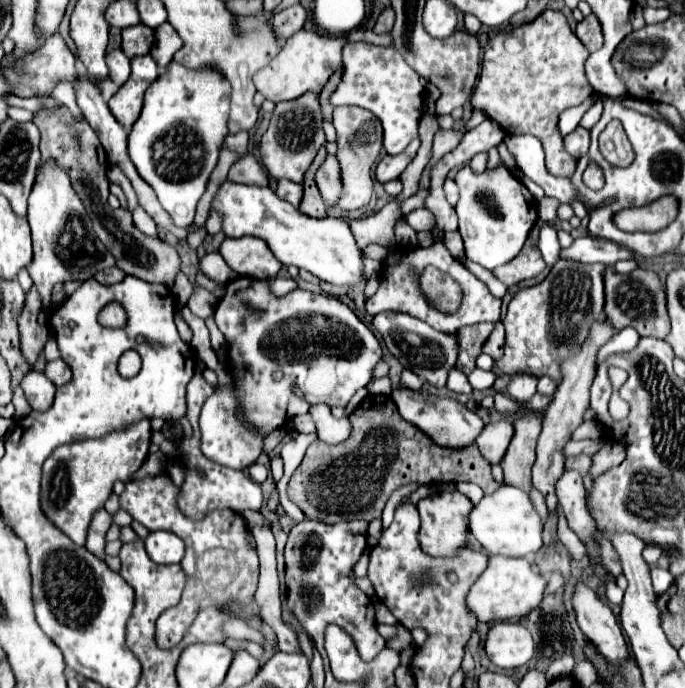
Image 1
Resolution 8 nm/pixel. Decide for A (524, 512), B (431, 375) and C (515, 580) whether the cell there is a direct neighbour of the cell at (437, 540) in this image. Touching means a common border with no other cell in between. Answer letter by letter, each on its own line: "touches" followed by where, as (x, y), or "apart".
A: touches (468, 518)
B: apart
C: apart

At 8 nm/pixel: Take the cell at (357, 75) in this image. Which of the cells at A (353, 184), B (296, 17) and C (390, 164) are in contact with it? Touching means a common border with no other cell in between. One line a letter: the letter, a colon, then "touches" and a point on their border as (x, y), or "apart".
A: touches (373, 114)
B: apart
C: touches (403, 149)

